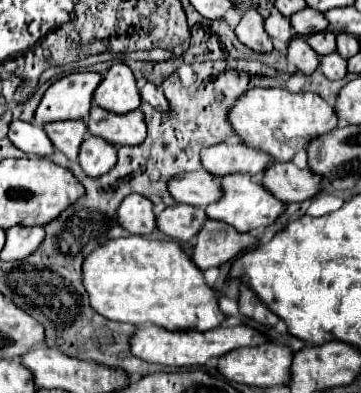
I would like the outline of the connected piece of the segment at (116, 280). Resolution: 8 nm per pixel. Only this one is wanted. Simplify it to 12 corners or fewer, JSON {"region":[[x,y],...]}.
{"region":[[108,240],[82,284],[100,316],[210,330],[216,292],[174,240]]}

